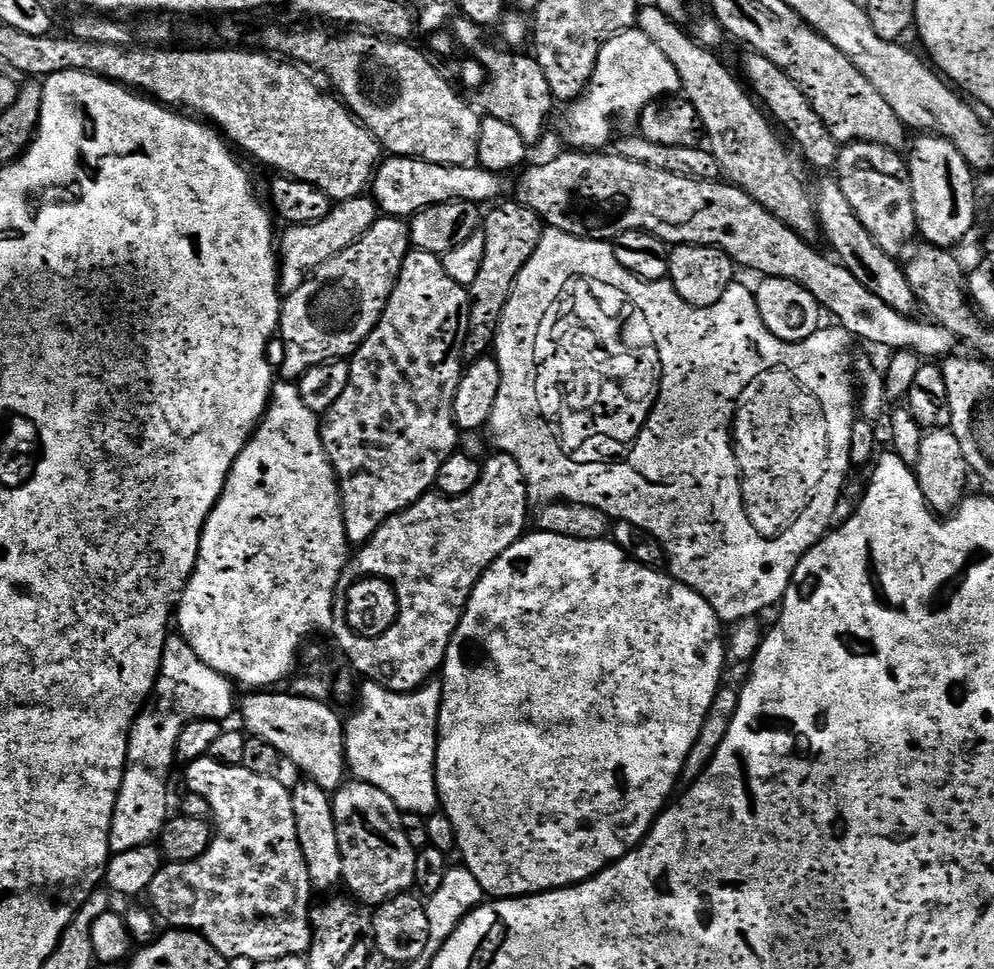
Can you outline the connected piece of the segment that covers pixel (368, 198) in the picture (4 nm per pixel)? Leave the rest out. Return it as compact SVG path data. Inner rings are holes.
M365 194L339 201L330 210L330 214L326 214L326 218L322 218L322 222L285 227L285 232L283 229L278 240L281 297L287 298L290 294L294 294L294 290L298 290L298 286L302 286L302 282L306 282L308 277L318 271L323 264L330 262L330 258L342 254L342 250L354 246L354 242L358 242L358 238L362 238L362 234L366 234L366 230L370 230L370 226L374 226L377 218L376 201L371 195Z

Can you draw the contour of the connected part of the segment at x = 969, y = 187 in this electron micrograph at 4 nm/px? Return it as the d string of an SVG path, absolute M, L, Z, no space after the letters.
M917 135L911 141L911 148L912 156L907 157L908 177L914 190L914 214L919 235L939 248L955 249L955 244L962 243L976 224L977 177L968 167L966 158L958 154L950 141L940 136Z

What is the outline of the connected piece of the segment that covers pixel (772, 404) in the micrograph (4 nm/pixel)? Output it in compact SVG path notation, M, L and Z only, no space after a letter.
M772 370L767 374L761 374L758 378L754 378L750 382L750 386L746 386L746 390L742 390L740 403L736 406L736 418L732 425L732 439L736 449L736 461L740 467L740 489L742 490L746 514L750 518L754 530L758 530L758 534L769 538L780 536L788 529L791 529L793 524L797 523L802 513L802 504L808 503L814 498L814 494L822 482L822 474L826 474L828 447L830 446L830 434L828 433L828 419L826 418L826 414L822 410L818 398L814 398L812 391L791 371L784 370L779 372Z

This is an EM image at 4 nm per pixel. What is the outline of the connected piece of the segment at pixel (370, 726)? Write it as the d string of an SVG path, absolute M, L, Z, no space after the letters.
M433 678L415 692L391 692L380 684L371 682L359 685L360 705L344 725L344 758L351 775L363 784L378 786L399 807L401 813L409 812L425 818L440 808L440 795L436 785L436 751L440 741L440 707L444 701L444 685Z

